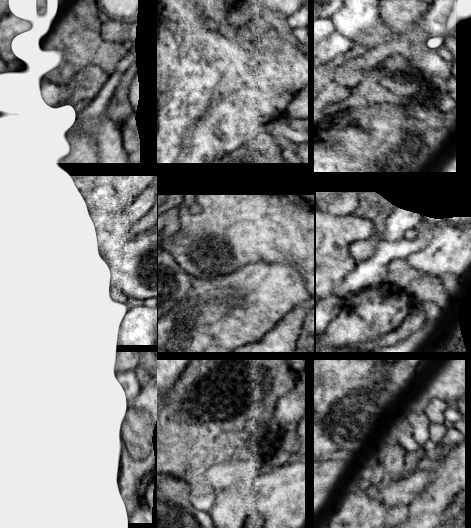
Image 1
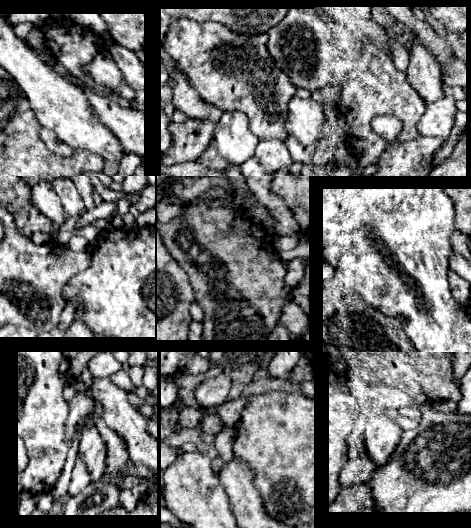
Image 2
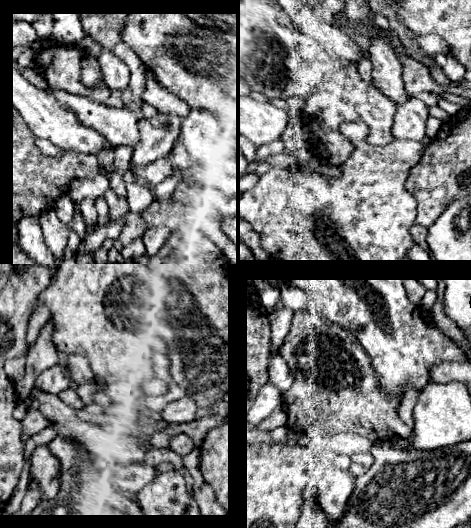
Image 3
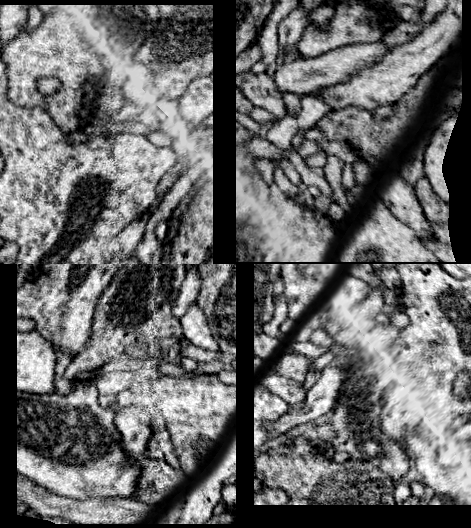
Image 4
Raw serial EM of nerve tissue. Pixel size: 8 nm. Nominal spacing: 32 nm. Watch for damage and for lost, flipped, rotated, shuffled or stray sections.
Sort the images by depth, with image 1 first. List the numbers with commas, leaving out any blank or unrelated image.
1, 2, 3, 4

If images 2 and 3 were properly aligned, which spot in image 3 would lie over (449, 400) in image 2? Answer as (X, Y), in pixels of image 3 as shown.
(401, 438)

